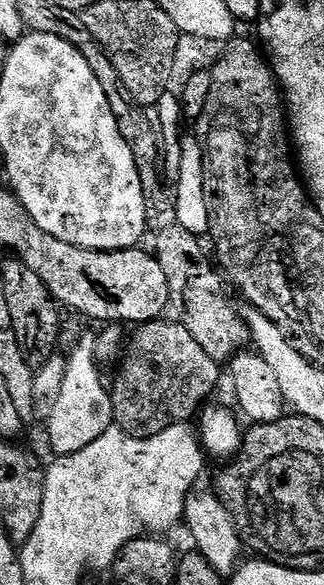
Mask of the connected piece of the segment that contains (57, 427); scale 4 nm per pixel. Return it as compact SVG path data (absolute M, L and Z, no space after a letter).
M86 332L78 341L73 353L67 356L63 388L52 415L46 420L48 439L53 454L71 455L90 445L113 426L114 407L111 392L100 377L101 368L95 357L97 332Z

